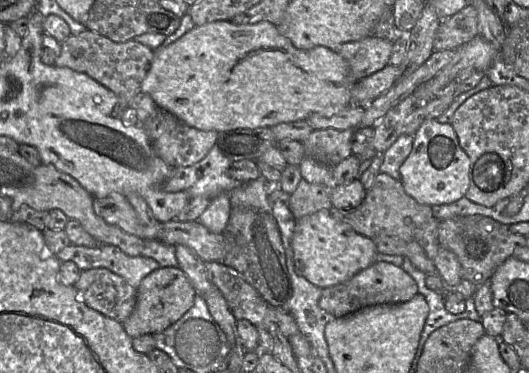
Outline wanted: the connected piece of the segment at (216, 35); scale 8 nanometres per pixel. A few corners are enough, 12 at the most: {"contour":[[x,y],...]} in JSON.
{"contour":[[268,21],[195,26],[140,91],[225,132],[352,104],[348,62]]}

